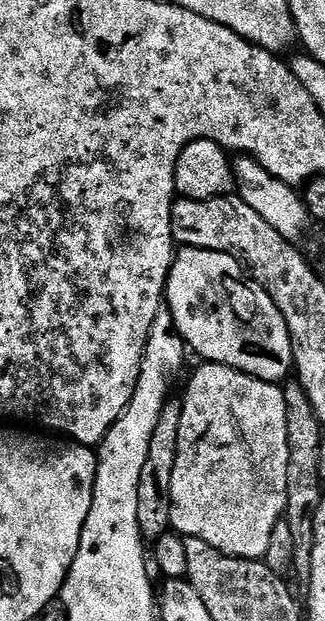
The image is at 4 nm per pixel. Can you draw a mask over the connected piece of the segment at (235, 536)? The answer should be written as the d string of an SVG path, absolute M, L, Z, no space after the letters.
M206 361L198 364L200 367L196 369L191 375L191 380L187 383L187 392L181 395L181 402L183 408L181 409L181 429L177 437L177 461L173 465L173 485L171 486L171 526L177 532L180 531L180 536L189 539L200 539L205 541L205 545L213 545L213 549L217 549L226 555L232 555L238 559L258 559L260 561L266 560L268 557L267 550L271 547L271 542L275 539L275 526L280 526L281 520L287 513L287 490L289 489L289 417L287 416L287 406L285 405L285 393L283 387L278 383L266 383L252 375L241 373L237 369L227 367L223 363L208 363Z

